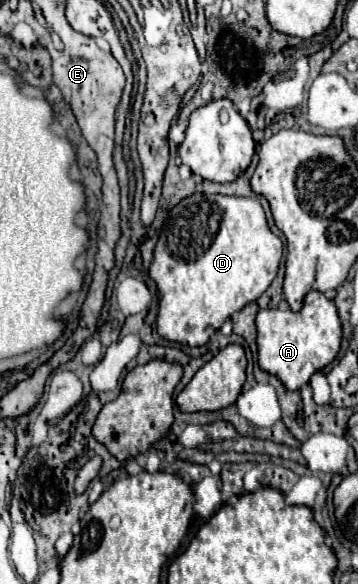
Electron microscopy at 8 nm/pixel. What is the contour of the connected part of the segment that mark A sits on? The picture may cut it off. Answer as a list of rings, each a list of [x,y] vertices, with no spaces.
[[[310,291],[298,313],[290,309],[260,309],[256,315],[256,333],[260,369],[278,377],[286,389],[300,389],[312,373],[322,371],[338,355],[342,325],[334,303],[324,293]]]

